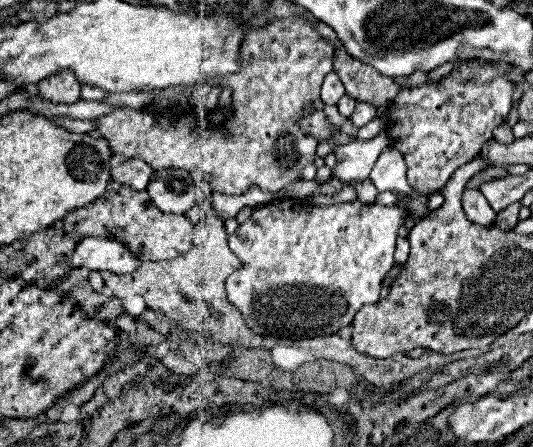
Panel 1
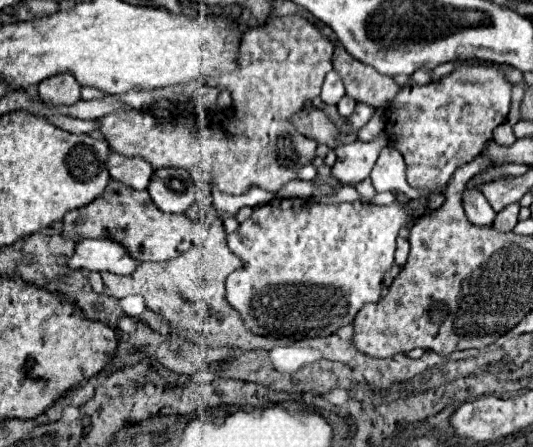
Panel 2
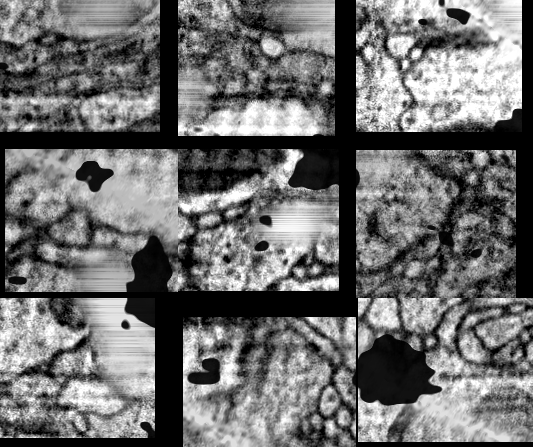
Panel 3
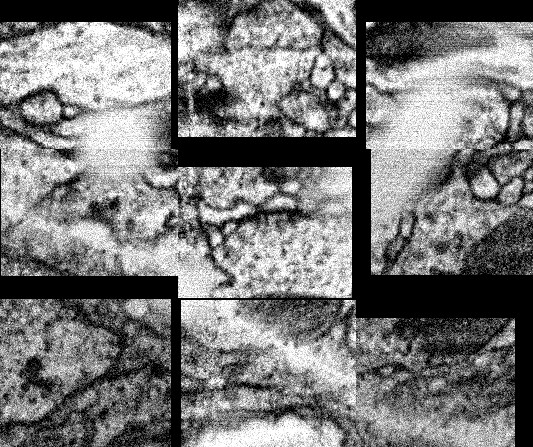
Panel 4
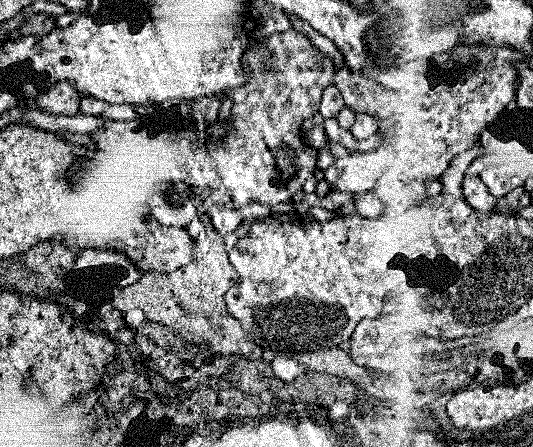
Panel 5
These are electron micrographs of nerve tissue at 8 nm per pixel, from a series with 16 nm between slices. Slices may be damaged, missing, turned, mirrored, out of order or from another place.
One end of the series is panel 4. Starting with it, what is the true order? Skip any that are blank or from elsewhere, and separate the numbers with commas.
4, 2, 1, 5, 3

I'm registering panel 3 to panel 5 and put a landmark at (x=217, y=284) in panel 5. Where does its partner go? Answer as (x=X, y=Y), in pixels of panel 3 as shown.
(x=390, y=108)

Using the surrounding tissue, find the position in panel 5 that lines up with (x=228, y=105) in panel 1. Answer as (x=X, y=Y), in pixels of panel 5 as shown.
(x=228, y=118)

